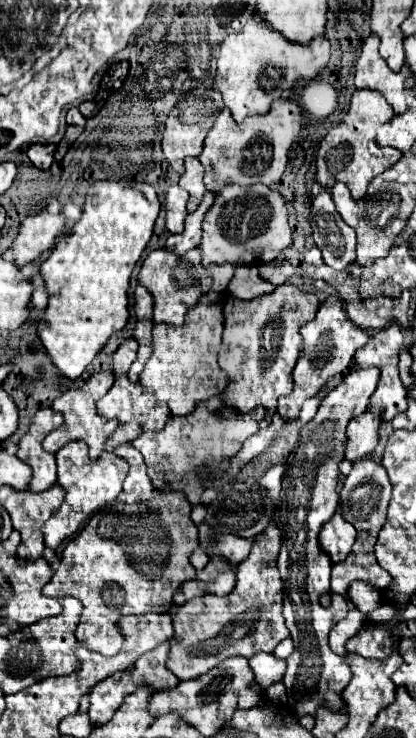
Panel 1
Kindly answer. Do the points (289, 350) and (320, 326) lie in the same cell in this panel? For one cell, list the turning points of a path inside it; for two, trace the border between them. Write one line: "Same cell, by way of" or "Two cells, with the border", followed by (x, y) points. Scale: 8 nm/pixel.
Two cells, with the border (276, 412), (280, 398), (290, 394), (294, 387), (292, 372), (301, 354), (303, 342), (301, 327), (310, 323), (315, 318), (320, 306)

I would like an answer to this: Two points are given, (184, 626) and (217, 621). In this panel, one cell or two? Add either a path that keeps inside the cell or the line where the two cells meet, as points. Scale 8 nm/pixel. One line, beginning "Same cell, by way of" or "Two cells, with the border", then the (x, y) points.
Same cell, by way of (200, 618)

